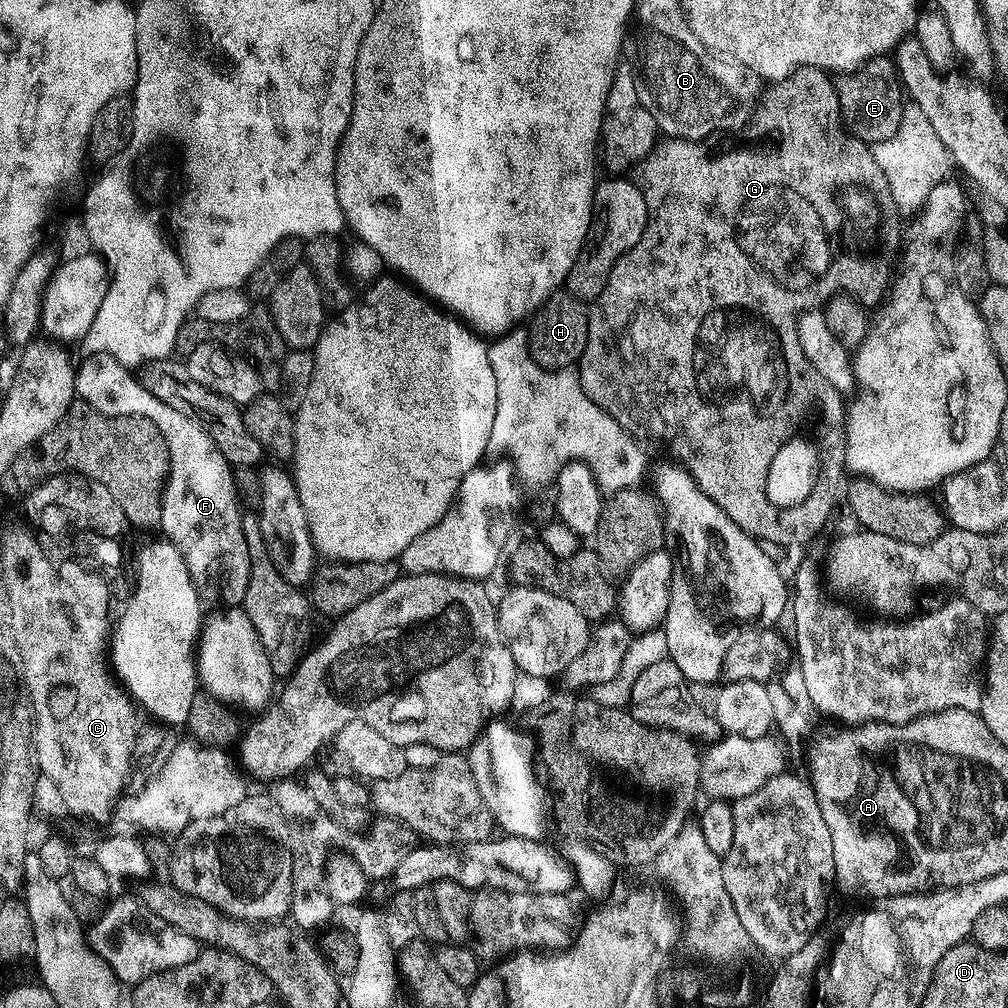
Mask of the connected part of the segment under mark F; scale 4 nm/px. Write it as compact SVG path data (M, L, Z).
M93 352L83 357L84 361L76 364L76 395L85 400L94 410L102 410L102 414L111 416L141 416L150 418L158 430L162 430L162 438L166 438L168 447L168 483L164 485L162 498L162 518L159 531L165 532L167 543L173 544L182 554L186 562L186 570L190 570L190 578L194 582L201 601L214 604L212 606L240 606L246 598L246 586L250 586L250 550L246 546L246 538L242 530L242 508L238 503L236 487L232 481L233 465L222 458L220 447L213 442L210 434L194 418L186 418L178 410L166 406L159 398L154 398L146 386L142 386L137 373L129 365L120 364L118 358L110 358L110 354Z

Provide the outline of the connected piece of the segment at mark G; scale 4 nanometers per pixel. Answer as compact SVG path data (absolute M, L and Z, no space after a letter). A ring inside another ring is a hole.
M806 66L806 67L805 67L805 68L796 68L796 69L794 69L794 70L793 70L793 72L792 72L792 73L791 73L791 74L789 74L789 75L788 75L788 76L787 76L787 77L786 77L786 78L782 78L782 79L781 79L781 80L777 80L777 81L775 81L775 82L772 82L772 83L769 83L769 84L768 84L768 85L767 85L767 87L765 87L765 88L764 88L764 89L763 89L763 92L762 92L762 95L761 95L761 97L760 97L760 99L759 99L759 101L758 101L758 103L757 103L757 106L756 106L756 109L754 109L754 111L753 111L753 112L752 112L752 117L751 117L751 118L750 118L750 119L748 119L748 123L747 123L747 124L745 124L745 125L744 125L744 127L743 127L743 128L741 128L741 129L739 129L739 132L738 132L738 135L737 135L737 136L740 136L740 137L738 137L738 138L737 138L737 140L724 140L724 139L728 139L728 138L721 138L721 137L720 137L720 136L719 136L719 135L715 135L715 136L706 136L706 137L704 137L704 139L702 139L702 140L682 140L682 139L679 139L679 138L664 138L664 139L661 139L661 140L660 140L660 141L659 141L659 143L657 143L657 145L656 145L656 147L654 147L654 148L652 148L652 149L651 149L651 150L650 150L650 152L649 152L649 153L648 153L648 154L646 154L646 156L645 156L645 157L644 157L644 159L643 159L643 160L641 160L641 161L640 161L640 162L639 162L639 164L638 164L638 167L637 167L637 168L636 168L636 169L635 169L635 172L634 172L634 179L635 179L635 181L636 181L636 183L637 183L637 184L639 184L639 185L640 185L640 189L641 189L641 190L642 190L642 194L643 194L643 195L644 195L644 197L645 197L645 198L646 198L646 206L647 206L647 207L648 207L648 221L647 221L647 222L646 222L646 230L645 230L645 231L644 231L644 233L643 233L643 234L642 234L642 238L641 238L641 239L640 239L640 240L639 240L639 242L637 242L637 243L636 243L636 245L635 245L635 246L633 246L633 248L631 248L631 250L630 250L630 251L629 251L629 252L627 252L627 253L626 253L626 254L622 254L622 258L618 258L618 262L614 262L614 266L613 266L613 267L612 267L612 269L611 269L611 270L610 270L610 278L606 278L606 286L602 286L602 294L598 294L598 295L597 295L597 296L596 296L596 298L595 298L595 300L593 300L593 301L591 301L591 304L590 304L590 307L589 307L589 308L588 308L588 329L587 329L587 330L586 330L586 350L582 350L582 354L581 354L581 355L580 355L580 358L579 358L579 361L578 361L578 375L579 375L579 377L580 377L580 385L581 385L581 386L582 386L582 390L586 390L586 394L587 394L587 395L588 395L588 396L589 396L589 398L591 398L591 399L592 399L592 400L593 400L593 402L594 402L594 403L596 403L596 405L598 405L598 406L599 406L599 407L600 407L600 408L601 408L601 409L602 409L602 410L606 410L606 411L607 411L607 412L611 412L611 413L612 413L612 415L613 415L613 416L615 416L615 417L617 417L617 418L619 418L619 419L620 419L620 420L621 420L621 421L624 421L624 422L627 422L627 423L628 423L628 424L629 424L629 425L632 425L632 424L637 424L637 426L638 426L638 427L640 427L640 428L645 428L645 430L646 430L646 431L648 431L648 432L649 432L649 434L650 434L650 435L652 435L652 436L653 436L653 438L654 438L654 439L656 439L656 440L661 440L661 442L662 442L662 443L664 443L664 444L665 444L665 446L666 446L666 447L668 447L668 448L669 448L669 450L670 450L670 451L672 451L672 456L671 456L671 459L672 459L672 460L673 460L673 461L676 461L676 462L679 462L679 463L680 463L680 464L681 464L681 465L683 465L683 467L685 467L685 468L687 468L687 469L688 469L688 473L689 473L689 474L691 474L691 476L692 476L692 477L694 477L694 478L695 478L695 480L696 480L696 483L697 483L697 484L699 484L699 485L700 485L700 487L701 487L701 488L703 488L703 489L704 489L704 491L705 491L705 492L707 492L707 493L708 493L708 495L709 495L709 496L711 496L711 497L712 497L712 500L713 500L713 501L714 501L714 502L718 502L718 506L722 506L722 510L726 510L726 514L730 514L730 518L731 518L731 519L732 519L732 520L733 520L733 521L734 521L734 522L735 522L735 523L736 523L736 524L737 524L737 525L738 525L738 527L739 527L739 528L741 528L741 529L742 529L742 530L746 530L746 531L747 531L747 532L748 532L748 533L749 533L749 534L751 534L751 536L754 536L754 537L756 537L756 539L757 539L757 540L759 540L759 541L761 541L761 542L763 542L763 543L764 543L764 544L765 544L765 545L768 545L768 546L773 546L773 545L772 545L772 544L777 544L777 546L778 546L778 547L780 547L780 548L800 548L800 547L802 547L802 546L803 546L803 544L808 544L808 543L810 543L810 542L811 542L811 540L812 540L812 539L814 539L814 538L815 538L815 536L816 536L816 535L818 535L818 534L819 534L819 532L820 532L820 531L822 531L822 530L823 530L823 528L824 528L824 527L826 527L826 526L827 526L827 524L828 524L828 515L830 515L830 514L831 514L831 512L832 512L832 507L834 507L834 506L835 506L835 504L836 504L836 495L838 495L838 494L839 494L839 492L840 492L840 475L842 475L842 474L843 474L843 475L845 475L845 472L846 472L846 465L845 465L845 463L844 463L844 421L845 421L845 419L846 419L846 400L844 400L844 399L845 399L845 397L844 397L844 396L843 396L843 395L842 395L842 394L841 394L841 392L839 392L839 391L838 391L838 390L837 390L837 388L835 388L835 387L834 387L834 386L830 386L830 382L826 382L826 378L822 378L822 374L818 374L818 370L814 370L814 366L810 366L810 358L806 358L806 354L802 354L802 346L801 346L801 345L800 345L800 343L799 343L799 342L798 342L798 326L797 326L797 325L796 325L796 318L797 318L797 316L799 316L799 315L800 315L800 313L801 313L801 312L803 312L803 310L805 310L805 309L811 309L811 308L812 308L812 307L815 307L815 306L823 306L823 305L825 305L825 304L827 304L827 302L828 302L828 300L829 300L829 298L830 298L830 297L831 297L831 296L832 296L832 295L833 295L833 294L835 294L835 293L836 293L836 292L851 292L851 293L852 293L852 295L853 295L853 296L855 296L855 297L856 297L856 299L857 299L857 300L859 300L859 301L860 301L860 303L861 303L861 304L863 304L863 305L865 305L865 306L876 306L876 305L879 305L879 304L880 304L880 303L881 303L881 301L883 301L883 300L884 300L884 299L885 299L885 296L886 296L886 293L887 293L887 292L888 292L888 291L889 291L889 288L890 288L890 281L891 281L891 280L892 280L892 279L893 279L893 276L894 276L894 269L895 269L895 268L896 268L896 267L897 267L897 264L898 264L898 253L899 253L899 252L900 252L900 251L901 251L901 248L902 248L902 224L901 224L901 228L900 228L900 220L902 220L902 214L901 214L901 213L900 213L900 211L899 211L899 210L897 210L897 209L896 209L896 203L895 203L895 202L894 202L894 194L890 194L890 182L886 182L886 174L882 174L882 166L878 166L878 162L874 162L874 154L873 154L873 153L872 153L872 149L871 149L871 147L869 147L869 145L867 145L867 144L865 144L865 143L864 143L864 141L862 141L862 140L860 140L860 139L858 139L858 138L857 138L857 137L856 137L856 136L853 136L853 135L852 135L852 133L851 133L851 132L849 132L849 131L848 131L848 129L847 129L847 128L845 128L845 126L844 126L844 119L842 119L842 118L841 118L841 116L840 116L840 103L839 103L839 102L838 102L838 94L837 94L837 93L836 93L836 86L835 86L835 83L834 83L834 80L833 80L833 77L832 77L832 76L831 76L831 75L829 75L829 73L828 73L828 72L827 72L827 71L825 71L825 69L824 69L824 68L823 68L823 67L818 67L818 68L815 68L815 67L814 67L814 66ZM815 404L817 404L817 406L818 406L818 407L820 407L820 408L821 408L821 410L822 410L822 411L824 411L824 428L825 428L825 430L826 430L826 431L828 431L828 432L824 432L824 433L822 433L822 434L821 434L821 436L820 436L820 440L821 440L821 442L822 442L822 443L824 443L824 444L825 444L825 446L826 446L826 447L828 447L828 448L823 448L823 447L821 447L821 448L820 448L820 449L819 449L819 468L818 468L818 470L817 470L817 480L816 480L816 481L815 481L815 482L814 482L814 486L813 486L813 489L812 489L812 490L811 490L811 492L810 492L810 496L809 496L809 497L808 497L808 498L806 498L806 500L805 500L805 501L804 501L804 502L802 502L802 504L801 504L801 505L796 505L796 506L790 506L790 507L789 507L789 508L779 508L779 507L778 507L778 506L776 506L776 505L775 505L775 504L774 504L774 503L772 503L772 502L770 502L770 498L768 498L768 497L767 497L767 475L768 475L768 474L769 474L769 473L770 473L770 464L771 464L771 462L772 462L772 461L773 461L773 460L774 460L774 456L775 456L775 454L776 454L776 453L778 453L778 450L780 450L780 449L782 449L782 446L783 446L783 444L784 444L784 443L786 443L786 442L787 442L787 441L788 441L788 440L790 440L790 439L791 439L791 438L793 438L793 437L795 437L795 436L796 436L796 435L797 435L797 433L799 433L799 432L800 432L800 431L801 431L801 430L799 430L799 428L800 428L800 423L802 423L802 422L803 422L803 420L804 420L804 419L806 419L806 418L807 418L807 416L808 416L808 411L810 411L810 410L811 410L811 408L812 408L812 407L814 407L814 406L815 406Z

